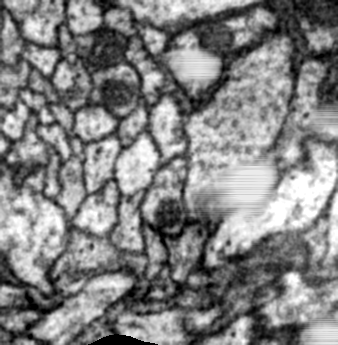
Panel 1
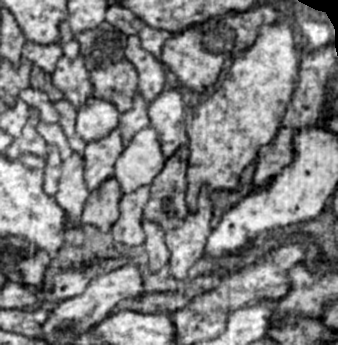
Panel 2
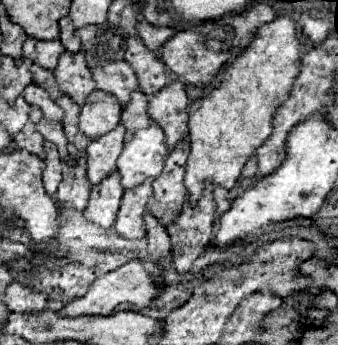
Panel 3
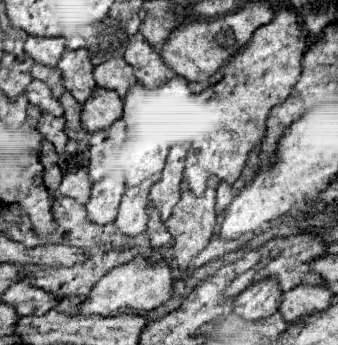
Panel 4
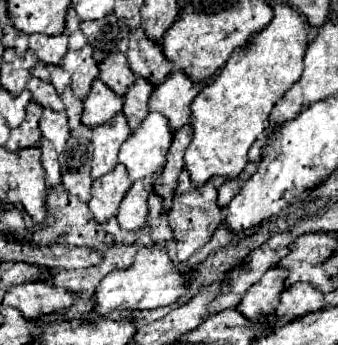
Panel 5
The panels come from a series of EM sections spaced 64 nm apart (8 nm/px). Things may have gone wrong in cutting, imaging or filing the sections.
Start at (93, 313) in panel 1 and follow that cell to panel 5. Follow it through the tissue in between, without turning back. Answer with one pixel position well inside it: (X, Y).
(153, 281)

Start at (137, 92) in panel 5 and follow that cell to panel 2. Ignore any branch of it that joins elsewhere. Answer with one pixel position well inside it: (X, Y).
(138, 117)

